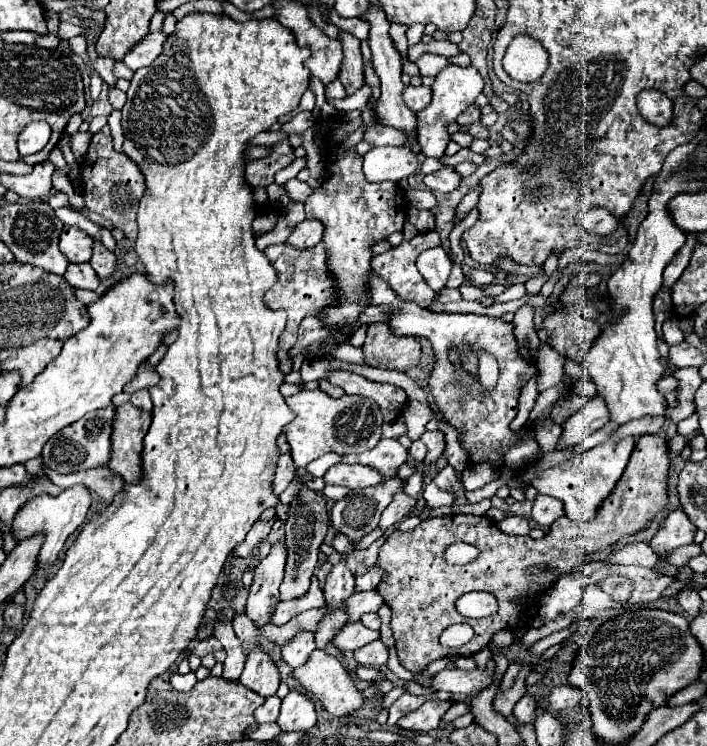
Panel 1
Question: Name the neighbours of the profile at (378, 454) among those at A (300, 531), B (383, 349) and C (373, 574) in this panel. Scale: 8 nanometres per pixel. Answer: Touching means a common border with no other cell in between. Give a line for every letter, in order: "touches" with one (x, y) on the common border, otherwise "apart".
A: apart
B: apart
C: apart

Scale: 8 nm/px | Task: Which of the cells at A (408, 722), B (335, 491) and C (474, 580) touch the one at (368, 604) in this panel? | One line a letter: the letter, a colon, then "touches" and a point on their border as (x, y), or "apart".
A: apart
B: apart
C: touches (380, 595)

